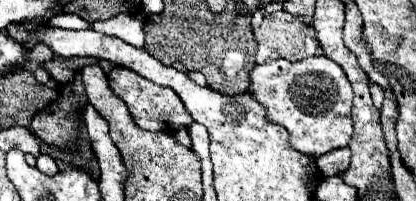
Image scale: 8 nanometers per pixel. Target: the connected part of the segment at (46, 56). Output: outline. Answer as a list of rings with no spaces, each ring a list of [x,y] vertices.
[[[36,44],[36,48],[30,50],[30,52],[24,56],[24,60],[26,60],[26,62],[44,64],[44,62],[48,62],[52,56],[54,56],[54,52],[50,52],[50,46],[46,46],[46,44]]]

